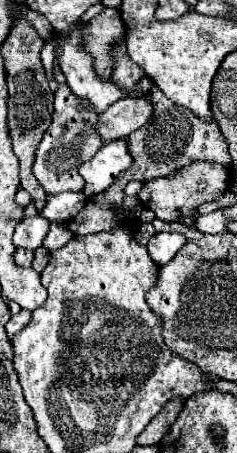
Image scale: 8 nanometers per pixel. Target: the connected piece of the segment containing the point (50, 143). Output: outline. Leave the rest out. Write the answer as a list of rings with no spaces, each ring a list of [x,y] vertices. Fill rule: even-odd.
[[[60,84],[56,90],[56,112],[52,116],[52,124],[48,132],[44,132],[44,138],[36,150],[36,162],[34,162],[34,176],[46,190],[46,194],[60,194],[60,192],[80,192],[84,188],[84,180],[78,172],[78,168],[88,162],[98,148],[102,148],[104,140],[96,130],[98,124],[98,112],[88,102],[72,94],[68,84]]]

